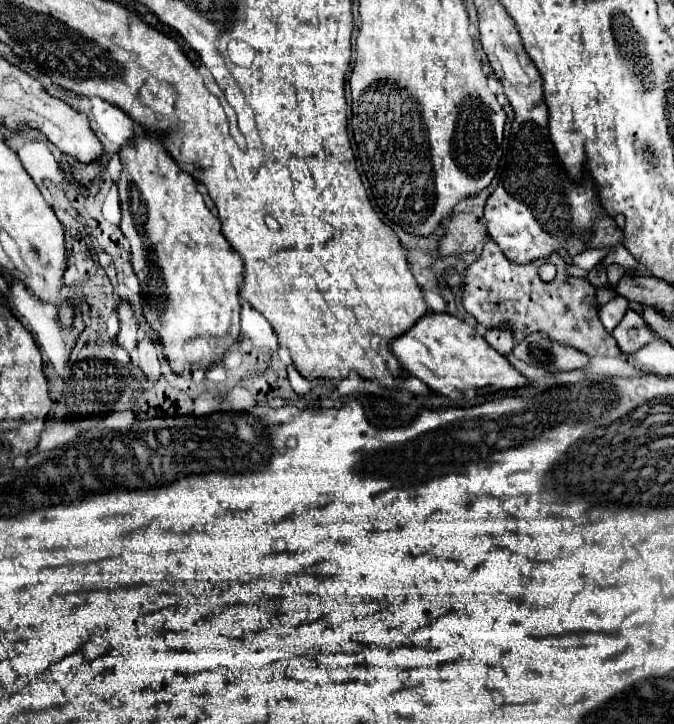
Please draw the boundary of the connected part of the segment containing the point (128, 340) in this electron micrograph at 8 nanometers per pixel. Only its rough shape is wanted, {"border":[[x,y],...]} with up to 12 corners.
{"border":[[127,301],[119,305],[117,345],[131,353],[137,347],[137,323]]}

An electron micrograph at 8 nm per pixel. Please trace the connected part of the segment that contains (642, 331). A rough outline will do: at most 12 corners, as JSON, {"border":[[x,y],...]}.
{"border":[[629,309],[613,329],[621,353],[631,355],[653,331]]}

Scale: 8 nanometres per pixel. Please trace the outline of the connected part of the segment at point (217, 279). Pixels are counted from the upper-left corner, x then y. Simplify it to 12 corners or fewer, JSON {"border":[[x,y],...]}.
{"border":[[161,139],[121,149],[121,231],[173,373],[241,339],[241,255]]}

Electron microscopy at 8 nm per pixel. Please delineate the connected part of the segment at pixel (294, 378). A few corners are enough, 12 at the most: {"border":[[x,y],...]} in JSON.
{"border":[[289,365],[289,381],[299,397],[311,391],[311,383]]}

